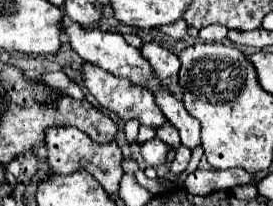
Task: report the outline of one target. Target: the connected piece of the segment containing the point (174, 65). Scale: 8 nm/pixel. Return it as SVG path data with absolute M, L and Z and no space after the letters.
M156 41L144 43L142 55L150 61L156 77L162 81L162 85L172 91L178 99L182 99L182 87L178 81L178 71L180 71L180 59L166 47L162 47Z

